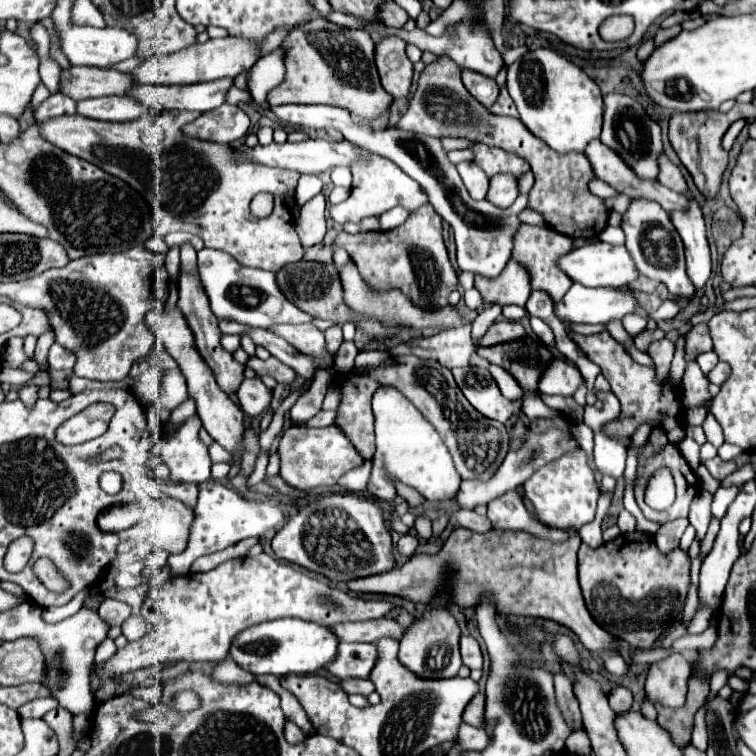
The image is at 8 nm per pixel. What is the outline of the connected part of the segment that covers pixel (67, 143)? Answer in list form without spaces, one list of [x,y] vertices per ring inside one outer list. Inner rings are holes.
[[[148,110],[142,114],[142,118],[138,118],[138,122],[126,122],[126,126],[118,126],[118,122],[108,122],[108,124],[106,122],[94,122],[90,118],[82,118],[78,114],[72,114],[72,116],[48,118],[44,122],[38,122],[38,126],[40,126],[40,136],[46,142],[54,144],[56,148],[64,150],[66,154],[72,154],[72,156],[82,158],[90,164],[96,164],[98,168],[106,170],[112,176],[122,178],[134,190],[138,190],[152,208],[154,234],[166,236],[170,232],[188,232],[194,236],[200,236],[206,248],[226,250],[242,266],[270,270],[270,272],[280,270],[284,264],[298,262],[304,256],[304,248],[302,248],[298,234],[294,230],[294,220],[292,220],[292,214],[286,206],[286,196],[290,190],[296,188],[300,174],[294,170],[290,172],[290,170],[258,166],[252,162],[242,162],[242,160],[234,158],[234,150],[228,144],[202,142],[202,140],[184,136],[180,132],[180,128],[198,116],[200,114],[186,112],[186,110],[184,112]],[[152,118],[156,124],[164,126],[164,140],[160,146],[144,144],[144,128],[148,126],[148,122],[152,122]],[[260,192],[270,192],[270,194],[274,194],[274,200],[276,200],[274,212],[268,218],[254,218],[250,212],[250,202]]]

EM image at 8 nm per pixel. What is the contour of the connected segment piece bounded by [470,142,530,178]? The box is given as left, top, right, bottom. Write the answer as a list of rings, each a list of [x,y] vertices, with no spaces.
[[[472,144],[470,150],[474,152],[474,164],[480,166],[488,178],[492,178],[494,174],[500,174],[500,172],[508,172],[512,174],[514,178],[520,178],[524,172],[530,170],[530,164],[516,156],[516,154],[510,154],[502,148],[494,148],[494,146],[486,146],[486,144]]]

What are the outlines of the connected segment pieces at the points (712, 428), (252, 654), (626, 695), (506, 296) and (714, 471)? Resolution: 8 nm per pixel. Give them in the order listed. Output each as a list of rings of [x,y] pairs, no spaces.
[[[708,412],[708,416],[706,416],[706,420],[704,420],[704,424],[702,424],[702,428],[704,428],[704,432],[706,432],[706,438],[708,438],[708,442],[712,442],[716,448],[724,442],[724,436],[722,436],[722,428],[720,428],[720,424],[716,422],[716,418]]]
[[[280,618],[262,622],[242,630],[230,646],[228,656],[244,670],[252,674],[312,674],[332,662],[338,648],[338,640],[326,626],[306,622],[300,618]]]
[[[616,686],[608,694],[608,700],[610,700],[610,708],[614,712],[626,712],[632,706],[632,692],[628,688],[624,688],[624,686]]]
[[[514,260],[506,264],[506,270],[498,278],[494,278],[494,282],[490,282],[488,278],[476,278],[474,288],[482,294],[482,300],[486,304],[500,302],[502,306],[506,304],[524,306],[532,292],[530,276]]]
[[[716,456],[716,458],[712,458],[712,460],[706,460],[704,466],[708,468],[708,472],[710,472],[716,480],[724,480],[728,474],[732,474],[732,472],[738,468],[736,462],[724,462],[720,456]]]

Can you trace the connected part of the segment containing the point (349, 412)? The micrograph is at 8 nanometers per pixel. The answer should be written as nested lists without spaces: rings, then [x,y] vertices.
[[[336,372],[332,376],[332,380],[336,384],[340,384],[340,406],[336,410],[336,420],[334,424],[348,436],[348,440],[352,442],[352,446],[356,448],[356,452],[364,458],[364,460],[372,460],[374,456],[374,418],[372,418],[372,406],[370,406],[370,400],[372,400],[372,394],[376,392],[378,388],[378,382],[366,374],[360,374],[360,372]]]

